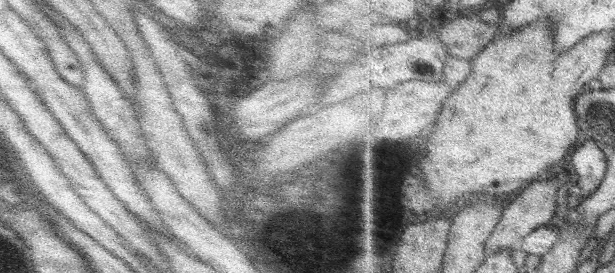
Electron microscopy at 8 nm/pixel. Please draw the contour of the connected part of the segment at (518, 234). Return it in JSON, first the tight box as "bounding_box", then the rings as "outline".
{"bounding_box":[489,171,562,255],"outline":[[[556,171],[547,178],[534,182],[513,203],[506,207],[504,216],[502,216],[493,236],[489,239],[490,255],[506,249],[520,248],[526,237],[544,227],[544,225],[548,225],[554,219],[556,209],[558,209],[558,193],[562,188],[562,181],[558,181],[554,177],[556,177]]]}

